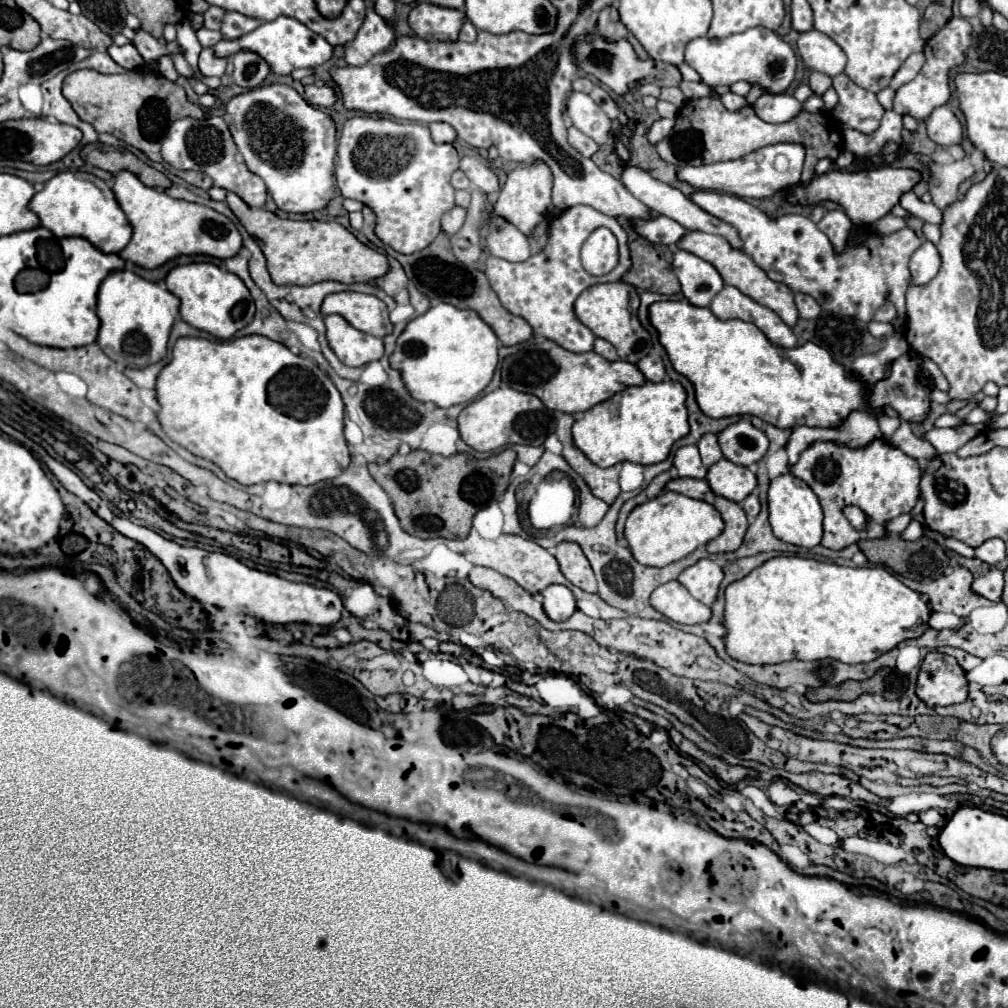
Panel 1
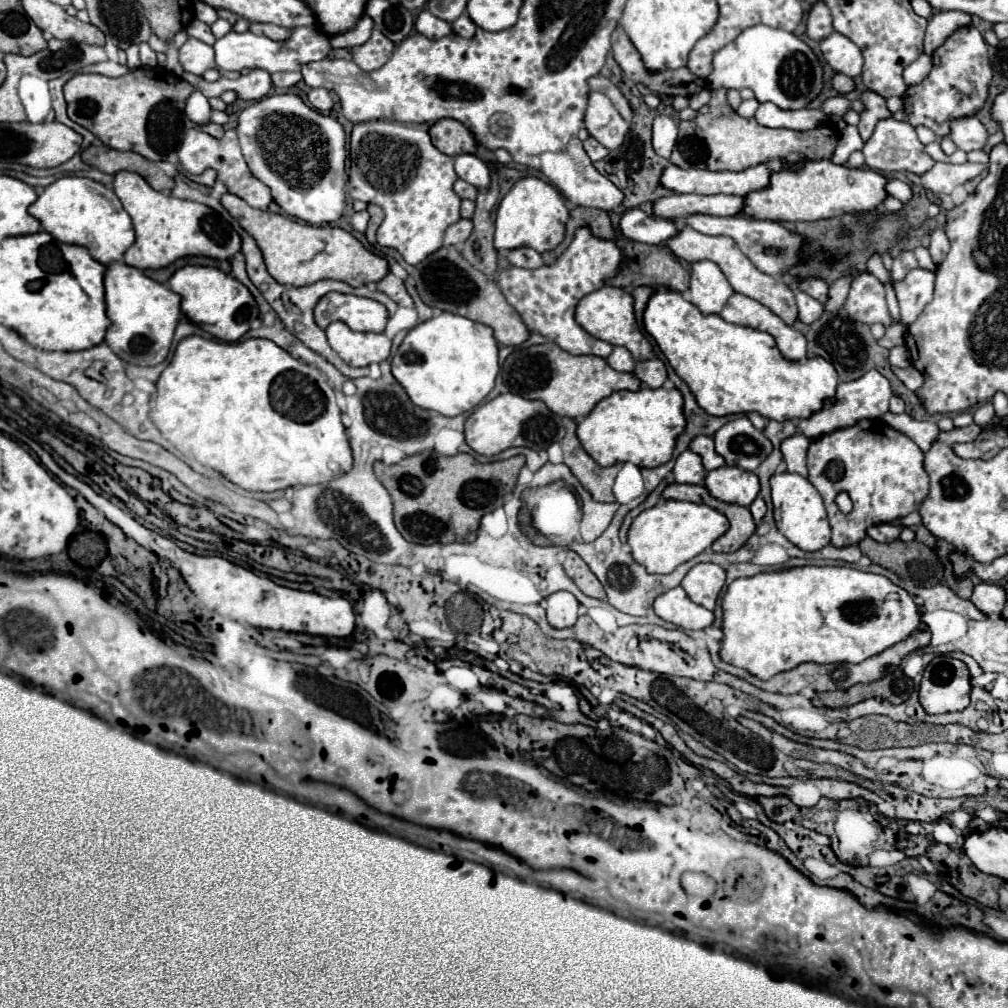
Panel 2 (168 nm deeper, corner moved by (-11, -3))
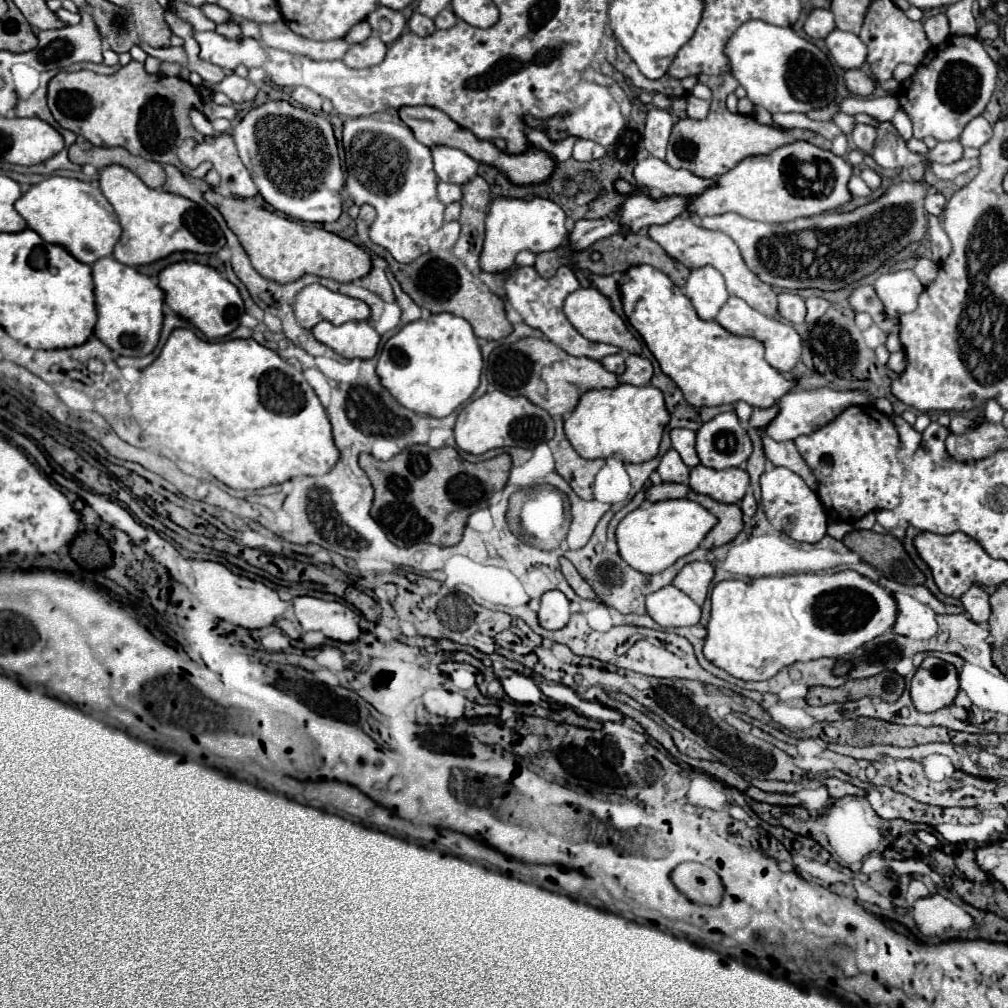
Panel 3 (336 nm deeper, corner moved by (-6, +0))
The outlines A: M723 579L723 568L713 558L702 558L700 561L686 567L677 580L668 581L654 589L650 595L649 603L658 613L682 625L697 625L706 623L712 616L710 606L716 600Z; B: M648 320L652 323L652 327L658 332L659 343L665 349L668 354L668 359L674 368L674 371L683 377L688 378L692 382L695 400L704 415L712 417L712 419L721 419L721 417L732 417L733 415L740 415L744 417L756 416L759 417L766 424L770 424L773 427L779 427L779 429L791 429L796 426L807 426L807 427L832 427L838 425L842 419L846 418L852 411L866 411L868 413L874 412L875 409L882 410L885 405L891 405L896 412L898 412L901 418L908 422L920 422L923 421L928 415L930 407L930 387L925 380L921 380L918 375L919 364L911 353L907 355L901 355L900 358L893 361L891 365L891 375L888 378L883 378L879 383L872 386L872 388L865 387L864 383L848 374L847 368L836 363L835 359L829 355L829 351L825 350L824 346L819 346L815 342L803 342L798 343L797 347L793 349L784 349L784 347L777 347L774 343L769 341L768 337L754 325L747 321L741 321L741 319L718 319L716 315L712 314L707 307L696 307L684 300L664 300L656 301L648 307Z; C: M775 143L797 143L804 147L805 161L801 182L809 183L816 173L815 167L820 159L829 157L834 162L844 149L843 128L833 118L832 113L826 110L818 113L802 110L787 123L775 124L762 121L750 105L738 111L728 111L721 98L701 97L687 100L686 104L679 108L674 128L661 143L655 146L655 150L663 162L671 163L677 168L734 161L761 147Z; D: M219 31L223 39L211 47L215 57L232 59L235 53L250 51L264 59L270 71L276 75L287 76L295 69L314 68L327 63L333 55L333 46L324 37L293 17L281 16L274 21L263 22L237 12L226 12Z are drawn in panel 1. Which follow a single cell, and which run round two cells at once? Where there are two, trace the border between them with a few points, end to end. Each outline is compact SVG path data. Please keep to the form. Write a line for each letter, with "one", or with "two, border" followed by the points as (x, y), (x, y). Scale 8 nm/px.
A: two, border (676, 580), (695, 598), (709, 606)
B: one
C: one
D: two, border (263, 22), (244, 34), (234, 38), (223, 39)

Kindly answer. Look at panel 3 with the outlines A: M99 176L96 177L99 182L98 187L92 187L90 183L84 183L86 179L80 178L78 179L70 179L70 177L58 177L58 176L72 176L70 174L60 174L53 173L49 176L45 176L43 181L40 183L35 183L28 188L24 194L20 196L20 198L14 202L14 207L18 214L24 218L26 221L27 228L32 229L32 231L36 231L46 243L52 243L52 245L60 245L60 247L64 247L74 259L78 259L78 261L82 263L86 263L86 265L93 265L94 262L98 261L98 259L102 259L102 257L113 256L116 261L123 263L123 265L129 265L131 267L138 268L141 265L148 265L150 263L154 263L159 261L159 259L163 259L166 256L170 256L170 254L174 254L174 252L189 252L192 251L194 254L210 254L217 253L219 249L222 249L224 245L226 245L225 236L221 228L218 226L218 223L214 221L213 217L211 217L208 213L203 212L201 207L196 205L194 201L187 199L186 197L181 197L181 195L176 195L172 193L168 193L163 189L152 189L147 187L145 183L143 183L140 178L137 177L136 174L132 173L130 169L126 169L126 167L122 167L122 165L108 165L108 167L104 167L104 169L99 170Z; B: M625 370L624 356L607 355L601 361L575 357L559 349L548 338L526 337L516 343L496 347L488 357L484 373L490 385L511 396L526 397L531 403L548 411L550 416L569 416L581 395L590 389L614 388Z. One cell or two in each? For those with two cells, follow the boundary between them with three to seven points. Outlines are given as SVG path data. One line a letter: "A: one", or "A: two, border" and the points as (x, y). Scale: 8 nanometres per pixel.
A: two, border (100, 189), (101, 194), (113, 209), (121, 228), (119, 237), (113, 246), (112, 255)
B: two, border (600, 361), (605, 368), (614, 372), (619, 377)

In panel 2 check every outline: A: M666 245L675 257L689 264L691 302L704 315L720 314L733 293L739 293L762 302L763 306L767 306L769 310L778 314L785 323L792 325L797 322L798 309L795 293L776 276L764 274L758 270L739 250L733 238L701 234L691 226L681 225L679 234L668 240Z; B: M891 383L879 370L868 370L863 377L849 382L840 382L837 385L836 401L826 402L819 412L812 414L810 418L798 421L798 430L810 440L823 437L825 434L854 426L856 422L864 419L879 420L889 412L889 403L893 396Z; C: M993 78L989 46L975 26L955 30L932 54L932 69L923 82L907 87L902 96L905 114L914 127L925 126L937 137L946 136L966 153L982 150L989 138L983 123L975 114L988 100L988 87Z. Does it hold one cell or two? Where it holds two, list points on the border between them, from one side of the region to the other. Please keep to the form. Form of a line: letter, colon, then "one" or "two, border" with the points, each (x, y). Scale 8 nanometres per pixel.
A: two, border (689, 264), (700, 259), (712, 261), (726, 277), (735, 292)
B: one
C: two, border (974, 115), (962, 115), (953, 119), (949, 123), (947, 136)

